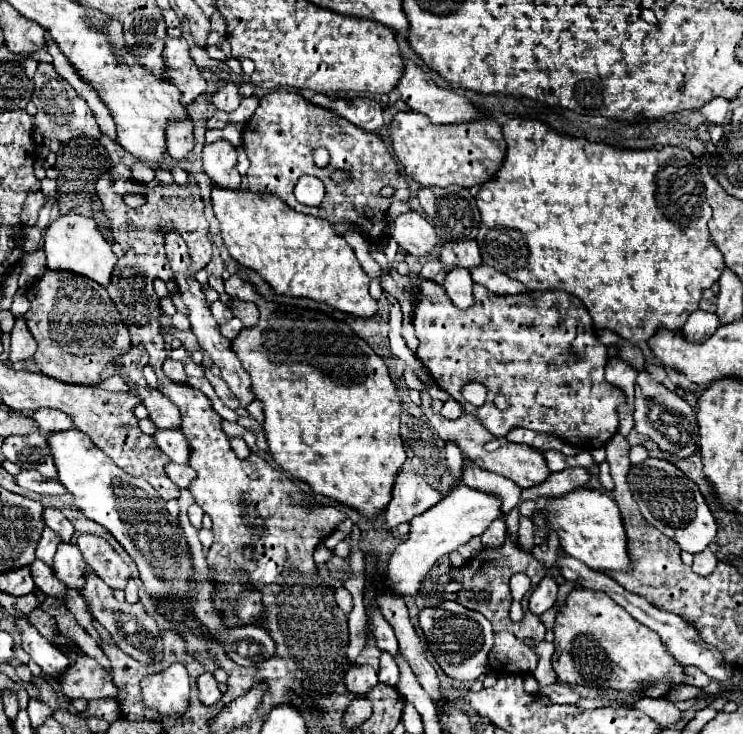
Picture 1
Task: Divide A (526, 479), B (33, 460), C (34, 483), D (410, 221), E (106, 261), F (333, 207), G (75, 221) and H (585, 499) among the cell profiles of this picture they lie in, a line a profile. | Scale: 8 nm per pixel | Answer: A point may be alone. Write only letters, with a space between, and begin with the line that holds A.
A
B
C
D
E G
F
H

